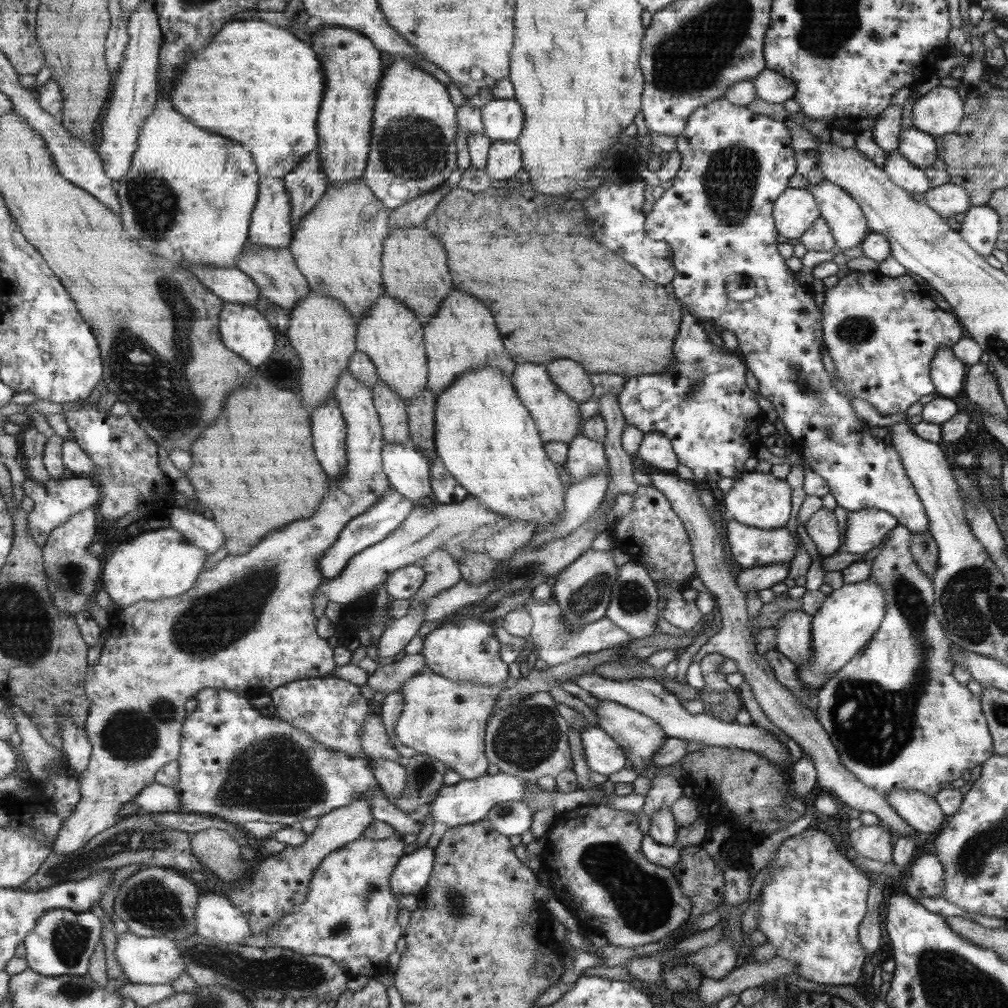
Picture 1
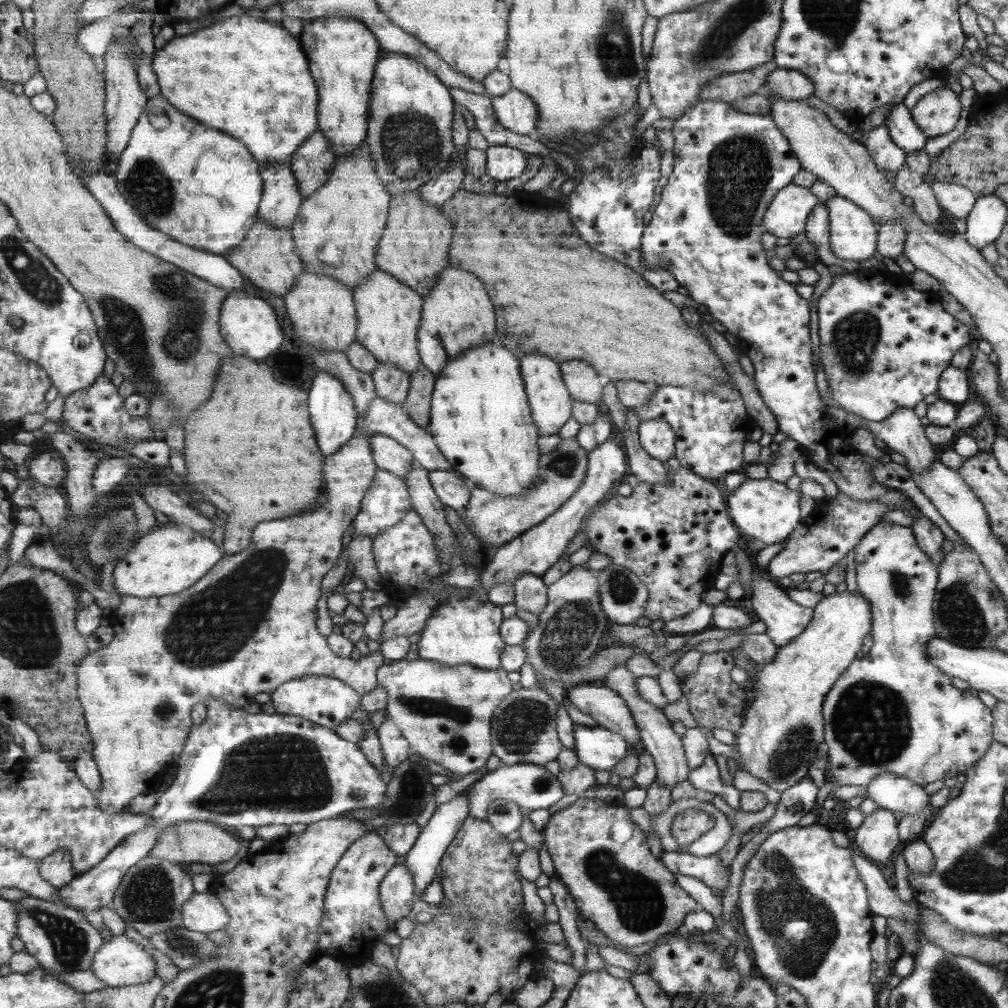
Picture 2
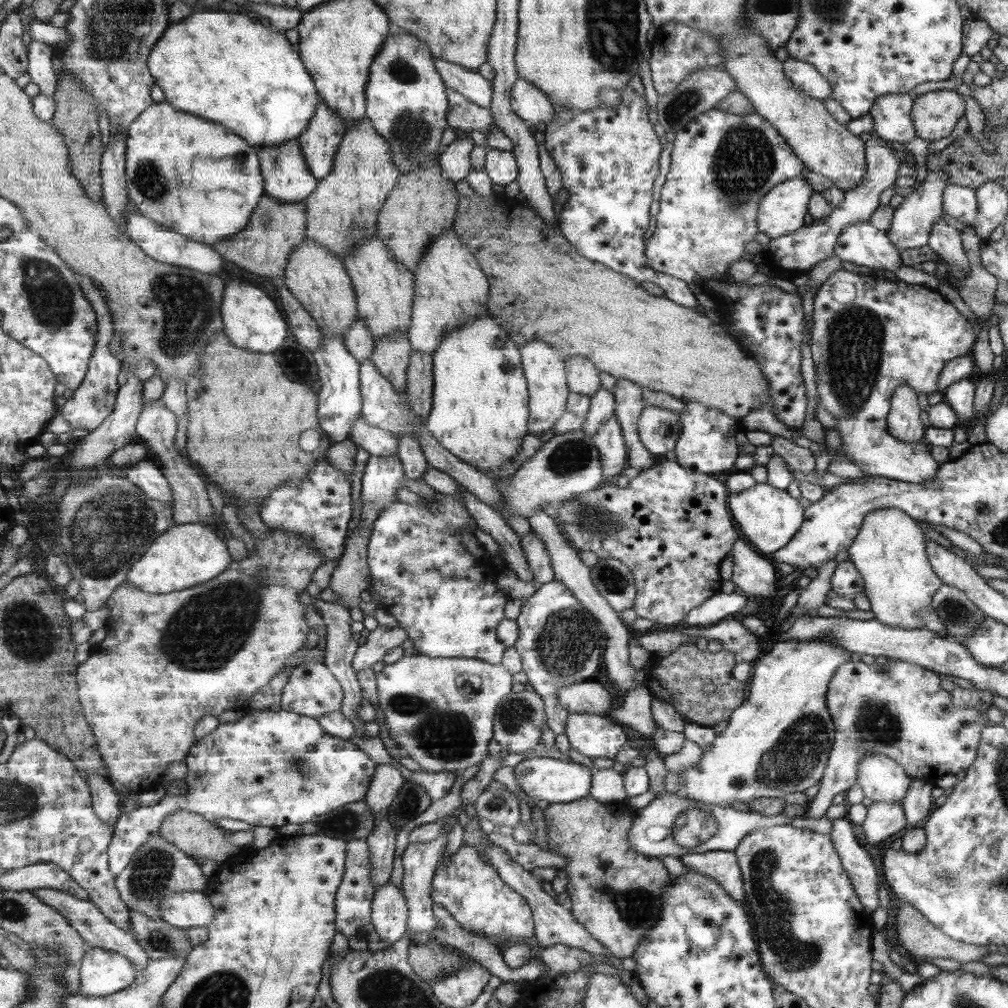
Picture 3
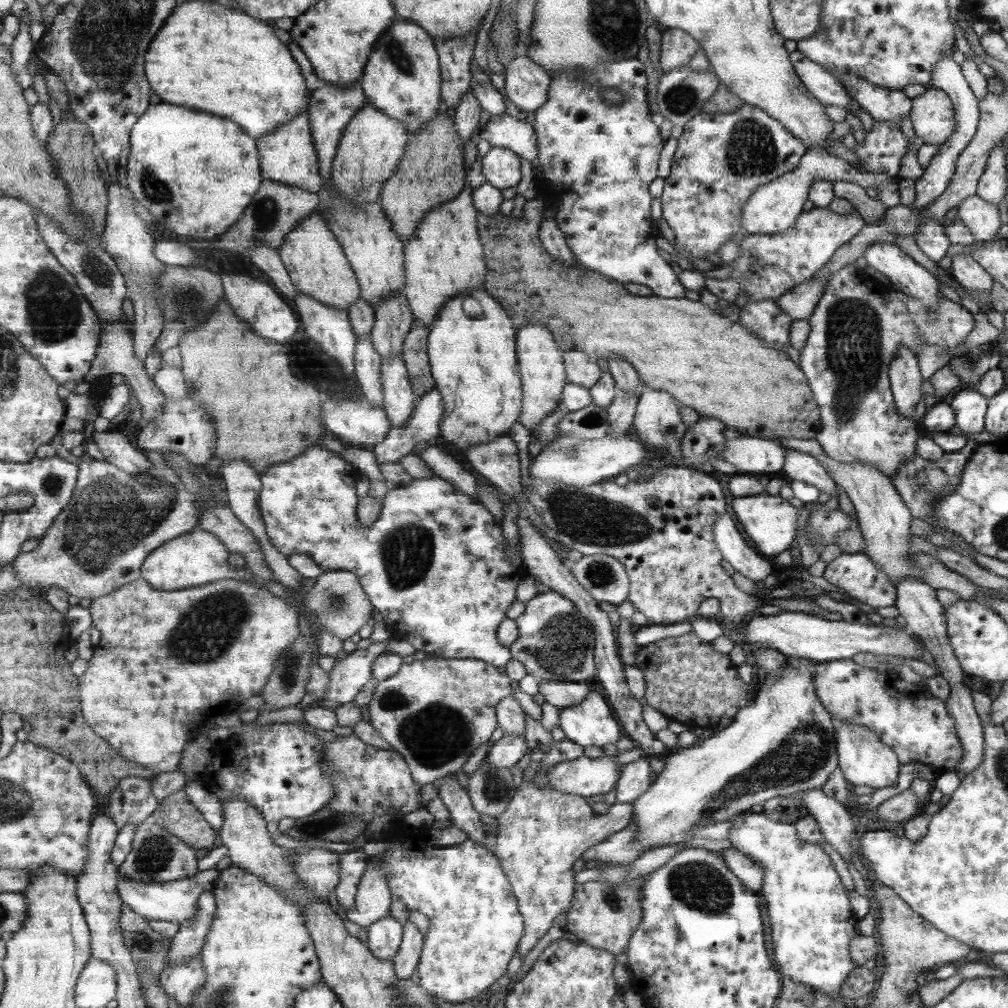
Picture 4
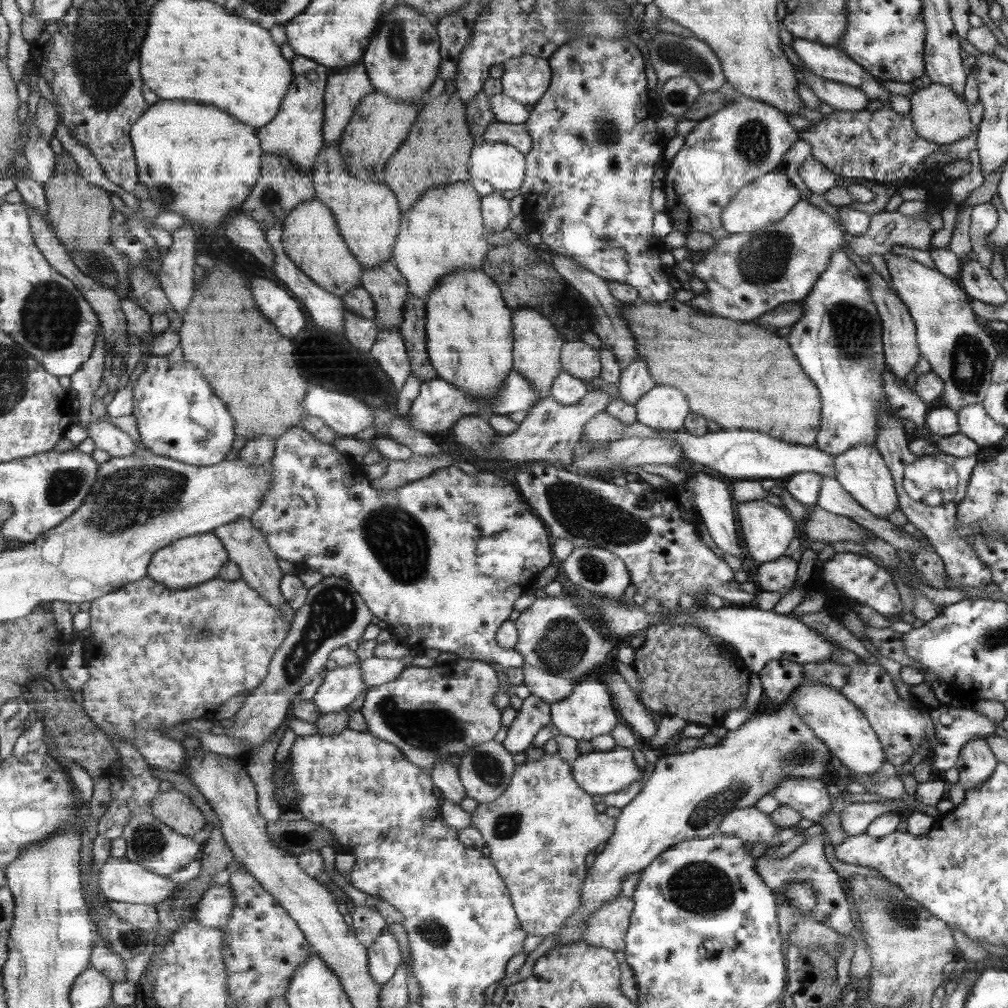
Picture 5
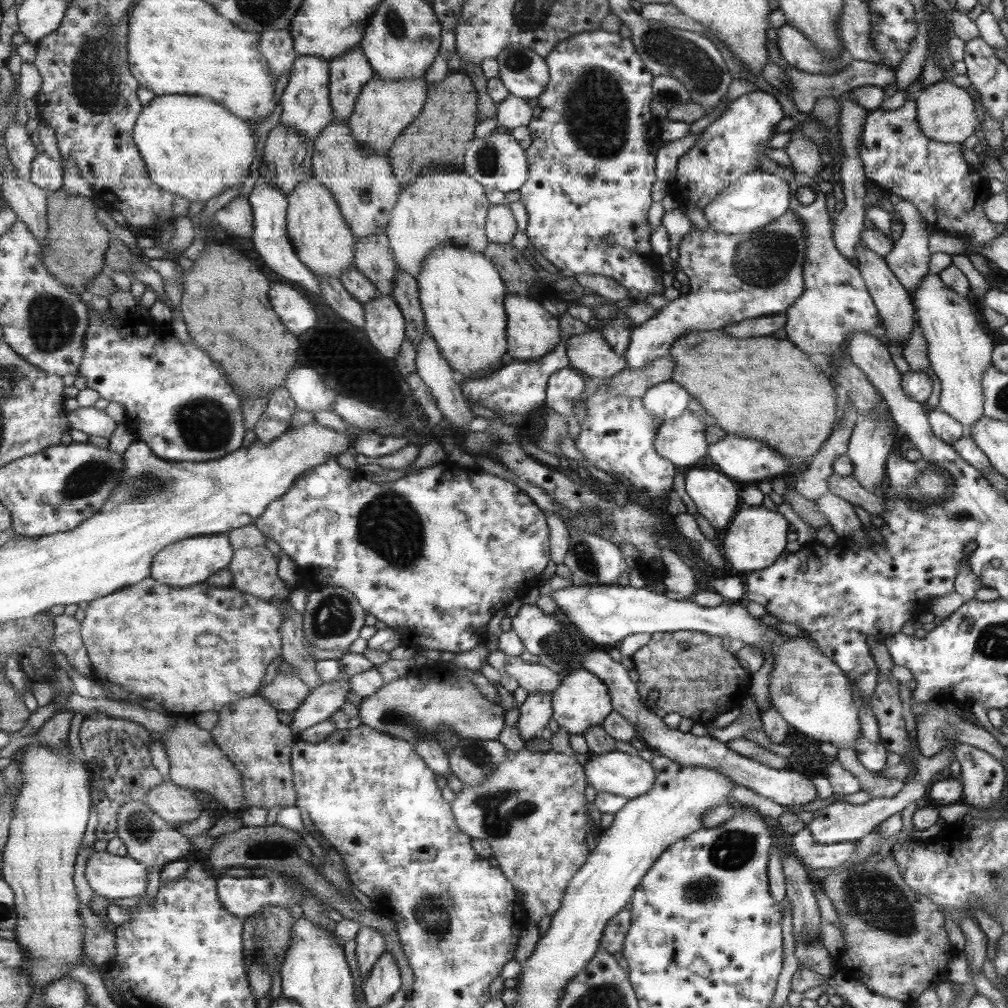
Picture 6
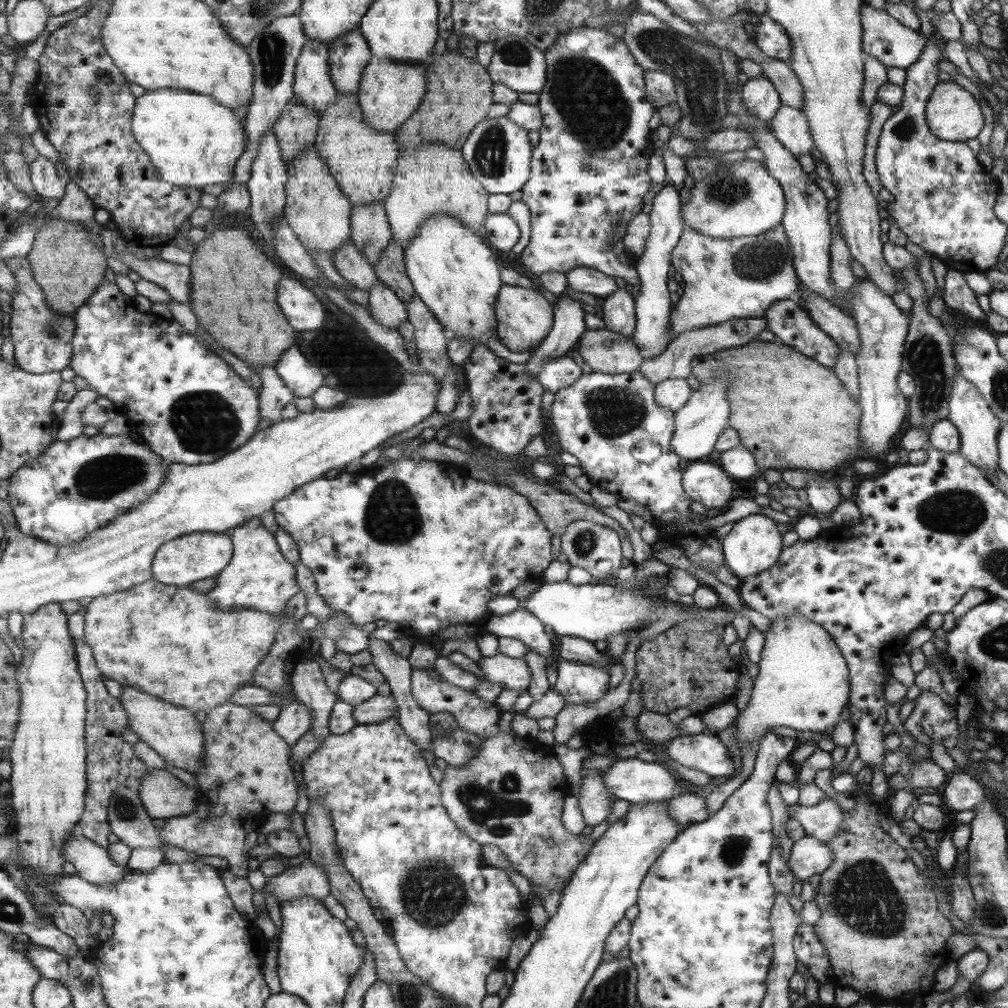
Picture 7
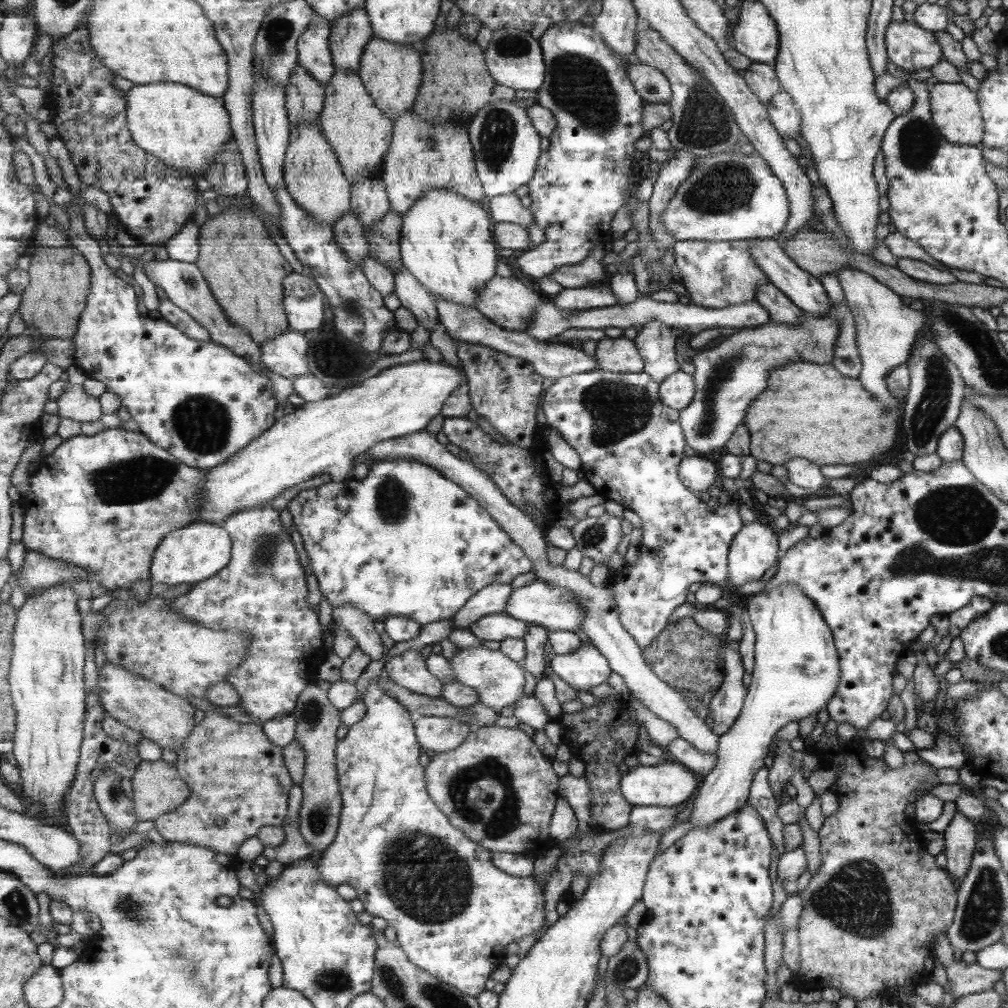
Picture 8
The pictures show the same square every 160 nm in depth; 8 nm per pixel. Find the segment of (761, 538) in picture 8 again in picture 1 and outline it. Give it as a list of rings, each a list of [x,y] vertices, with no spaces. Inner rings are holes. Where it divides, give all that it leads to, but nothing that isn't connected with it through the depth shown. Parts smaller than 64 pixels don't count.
[[[754,470],[734,479],[731,488],[724,493],[723,508],[727,517],[745,526],[759,527],[763,530],[777,529],[785,526],[791,514],[789,510],[789,486],[785,480],[775,478],[770,472],[760,473]]]

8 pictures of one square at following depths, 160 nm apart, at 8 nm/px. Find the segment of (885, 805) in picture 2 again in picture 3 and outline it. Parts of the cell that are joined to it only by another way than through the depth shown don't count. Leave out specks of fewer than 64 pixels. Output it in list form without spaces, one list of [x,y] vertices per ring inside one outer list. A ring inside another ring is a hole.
[[[881,754],[867,755],[859,761],[856,784],[872,802],[900,802],[911,779],[900,764]]]

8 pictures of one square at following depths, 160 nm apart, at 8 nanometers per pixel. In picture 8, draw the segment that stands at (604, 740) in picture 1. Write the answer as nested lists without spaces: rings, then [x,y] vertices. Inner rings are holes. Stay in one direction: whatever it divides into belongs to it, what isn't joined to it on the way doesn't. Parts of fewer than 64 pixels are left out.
[[[591,644],[582,645],[565,654],[552,654],[548,657],[547,666],[567,686],[576,691],[584,690],[592,692],[595,686],[605,682],[611,674],[607,661]]]

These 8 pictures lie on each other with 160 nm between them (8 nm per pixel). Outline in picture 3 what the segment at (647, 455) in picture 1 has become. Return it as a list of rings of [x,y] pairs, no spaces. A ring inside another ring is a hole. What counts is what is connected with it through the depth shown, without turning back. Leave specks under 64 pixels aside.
[[[644,406],[637,423],[638,437],[641,444],[647,452],[650,452],[655,458],[662,458],[665,452],[673,450],[676,446],[676,440],[680,437],[680,418],[677,412],[665,410],[659,406]]]

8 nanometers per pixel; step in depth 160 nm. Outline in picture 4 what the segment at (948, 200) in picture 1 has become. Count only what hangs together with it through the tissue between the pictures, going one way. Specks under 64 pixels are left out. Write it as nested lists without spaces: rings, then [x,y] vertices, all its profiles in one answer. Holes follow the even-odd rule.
[[[969,195],[956,204],[956,215],[969,229],[973,240],[989,241],[999,230],[997,207],[977,195]]]

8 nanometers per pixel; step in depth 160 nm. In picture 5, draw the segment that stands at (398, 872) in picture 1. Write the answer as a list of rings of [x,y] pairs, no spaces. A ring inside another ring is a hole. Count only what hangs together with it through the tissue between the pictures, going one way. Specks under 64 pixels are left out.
[[[389,927],[384,928],[381,936],[368,948],[369,970],[376,981],[382,984],[382,988],[393,978],[394,972],[404,960],[399,948],[399,940],[395,938]]]

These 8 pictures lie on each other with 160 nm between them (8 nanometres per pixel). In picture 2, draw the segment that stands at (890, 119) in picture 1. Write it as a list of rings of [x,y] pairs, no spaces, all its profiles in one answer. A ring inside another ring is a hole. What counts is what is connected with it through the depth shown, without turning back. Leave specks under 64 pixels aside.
[[[883,123],[867,132],[863,141],[883,174],[896,173],[904,163],[904,151],[892,141],[888,128]]]

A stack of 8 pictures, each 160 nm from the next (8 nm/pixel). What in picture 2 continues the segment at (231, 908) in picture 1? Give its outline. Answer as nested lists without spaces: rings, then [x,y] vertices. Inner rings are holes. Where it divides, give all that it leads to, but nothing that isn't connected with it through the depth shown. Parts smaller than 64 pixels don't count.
[[[195,893],[184,906],[184,926],[189,930],[211,934],[228,928],[232,922],[225,905],[213,893]]]

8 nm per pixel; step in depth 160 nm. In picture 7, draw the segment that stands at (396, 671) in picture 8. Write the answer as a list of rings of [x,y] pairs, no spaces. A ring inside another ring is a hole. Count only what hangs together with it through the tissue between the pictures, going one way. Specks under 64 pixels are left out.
[[[414,669],[412,695],[419,703],[419,706],[422,706],[427,712],[431,714],[450,713],[458,722],[459,728],[471,732],[483,740],[495,737],[499,733],[499,728],[497,728],[497,720],[499,720],[497,703],[481,698],[478,694],[446,681],[435,669]]]

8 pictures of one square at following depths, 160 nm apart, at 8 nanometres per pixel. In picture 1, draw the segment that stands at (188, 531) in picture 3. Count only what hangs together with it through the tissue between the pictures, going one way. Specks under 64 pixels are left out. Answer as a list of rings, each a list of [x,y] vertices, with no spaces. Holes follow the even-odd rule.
[[[175,527],[142,531],[139,538],[118,546],[104,566],[102,588],[118,609],[141,601],[158,602],[191,590],[203,572],[208,552],[186,540]]]

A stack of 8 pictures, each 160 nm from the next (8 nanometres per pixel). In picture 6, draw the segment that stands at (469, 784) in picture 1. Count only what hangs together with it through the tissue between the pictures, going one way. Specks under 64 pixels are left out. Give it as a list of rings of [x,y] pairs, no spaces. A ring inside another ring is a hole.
[[[611,751],[604,754],[591,754],[589,760],[581,761],[585,779],[596,793],[609,794],[623,797],[627,800],[640,797],[653,788],[656,781],[655,771],[652,764],[645,762],[639,756],[624,754],[623,752]]]

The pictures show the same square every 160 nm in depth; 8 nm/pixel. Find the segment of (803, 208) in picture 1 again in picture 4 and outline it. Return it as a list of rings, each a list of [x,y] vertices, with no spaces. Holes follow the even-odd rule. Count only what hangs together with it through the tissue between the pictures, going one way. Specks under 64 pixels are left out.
[[[823,147],[809,149],[809,152],[801,157],[801,162],[795,169],[774,178],[768,184],[758,186],[756,192],[748,198],[748,202],[742,208],[743,231],[749,233],[749,235],[765,235],[781,233],[783,230],[792,228],[802,213],[803,204],[808,199],[810,186],[818,180],[852,182],[865,191],[871,192],[882,182],[896,182],[896,177],[879,173],[863,174],[863,171],[851,167],[847,161],[827,153],[827,150]]]

